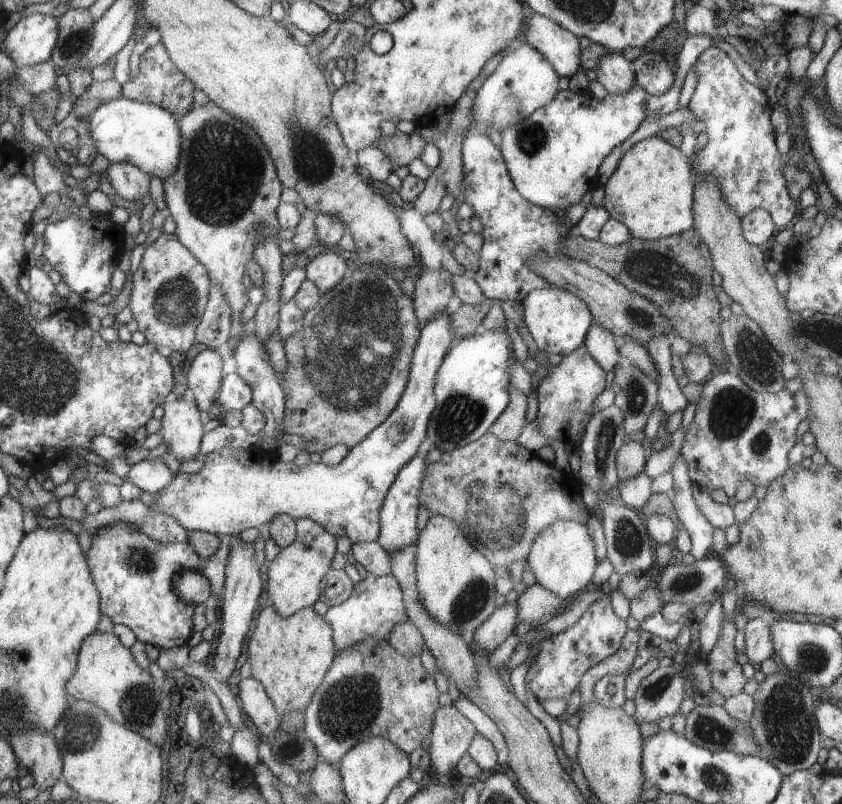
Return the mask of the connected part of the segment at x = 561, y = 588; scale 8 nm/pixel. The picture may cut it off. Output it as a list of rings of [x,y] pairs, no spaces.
[[[560,519],[540,532],[532,546],[531,554],[525,561],[525,565],[529,566],[536,578],[536,584],[547,588],[548,592],[556,593],[562,600],[574,594],[576,590],[590,586],[596,564],[596,546],[586,524]]]

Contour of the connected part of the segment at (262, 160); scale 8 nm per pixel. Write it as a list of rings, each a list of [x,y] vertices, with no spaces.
[[[209,101],[204,106],[194,104],[187,115],[180,116],[180,125],[183,158],[176,174],[164,183],[166,212],[171,214],[178,240],[206,267],[210,284],[222,288],[228,306],[232,308],[232,326],[242,327],[242,312],[251,303],[242,280],[247,265],[253,260],[256,244],[260,240],[272,238],[278,242],[284,254],[292,253],[294,248],[292,241],[282,240],[279,236],[281,228],[276,211],[280,200],[284,200],[284,183],[279,179],[274,158],[255,128],[228,114],[214,102]]]

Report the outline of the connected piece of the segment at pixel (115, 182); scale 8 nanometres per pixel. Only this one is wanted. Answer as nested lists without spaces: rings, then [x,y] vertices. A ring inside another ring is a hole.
[[[110,162],[108,165],[107,180],[116,189],[120,198],[130,202],[140,202],[150,195],[150,179],[138,166],[128,162]]]

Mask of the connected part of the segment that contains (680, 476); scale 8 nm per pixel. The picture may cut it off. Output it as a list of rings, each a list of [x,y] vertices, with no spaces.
[[[682,453],[676,456],[674,468],[671,473],[674,478],[673,488],[669,495],[675,508],[675,512],[684,528],[688,530],[691,538],[691,551],[695,560],[710,556],[714,552],[714,526],[706,520],[706,516],[700,512],[693,496],[694,484],[688,474],[688,462]]]

